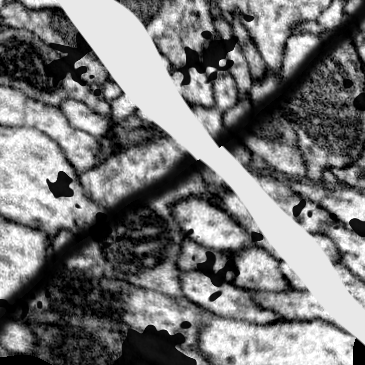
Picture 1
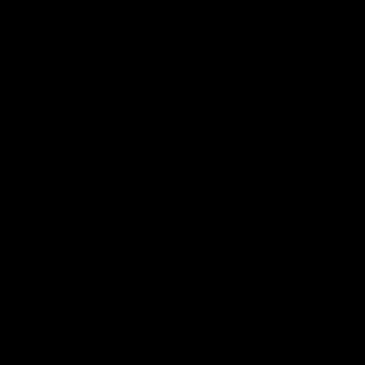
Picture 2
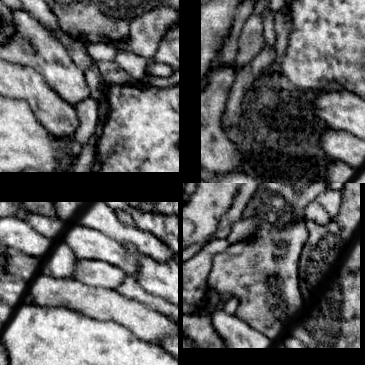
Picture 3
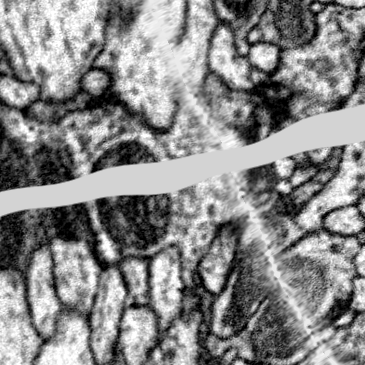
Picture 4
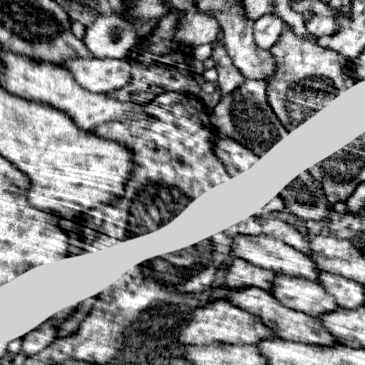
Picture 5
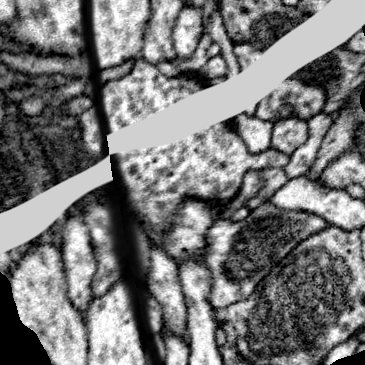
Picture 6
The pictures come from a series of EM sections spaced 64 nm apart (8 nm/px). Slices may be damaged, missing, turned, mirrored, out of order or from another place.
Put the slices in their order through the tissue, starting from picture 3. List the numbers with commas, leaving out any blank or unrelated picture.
3, 6, 1, 4, 5

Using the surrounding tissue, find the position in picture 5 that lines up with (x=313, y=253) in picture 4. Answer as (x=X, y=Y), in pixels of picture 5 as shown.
(x=286, y=69)

